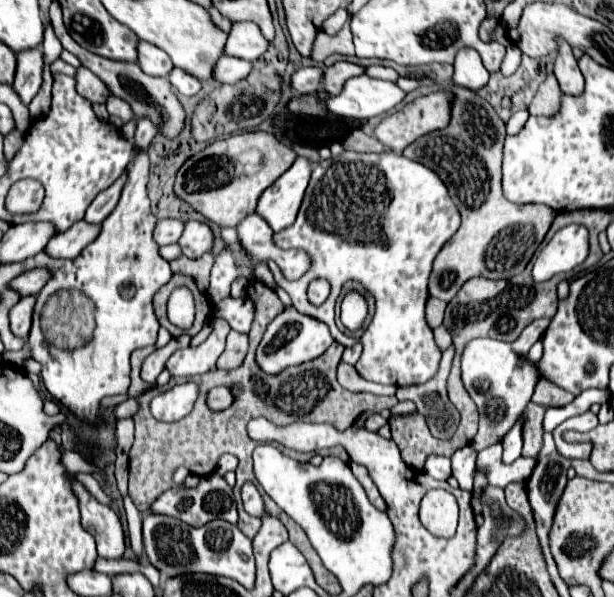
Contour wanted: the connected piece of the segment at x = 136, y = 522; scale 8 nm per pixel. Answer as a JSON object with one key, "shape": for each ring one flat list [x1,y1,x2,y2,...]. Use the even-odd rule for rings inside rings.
{"shape":[[130,494,124,496,124,510,128,516,128,536,130,536,130,546,136,552,136,556,140,558,144,554,144,542,142,542,142,516,138,512,138,508,134,506]]}

